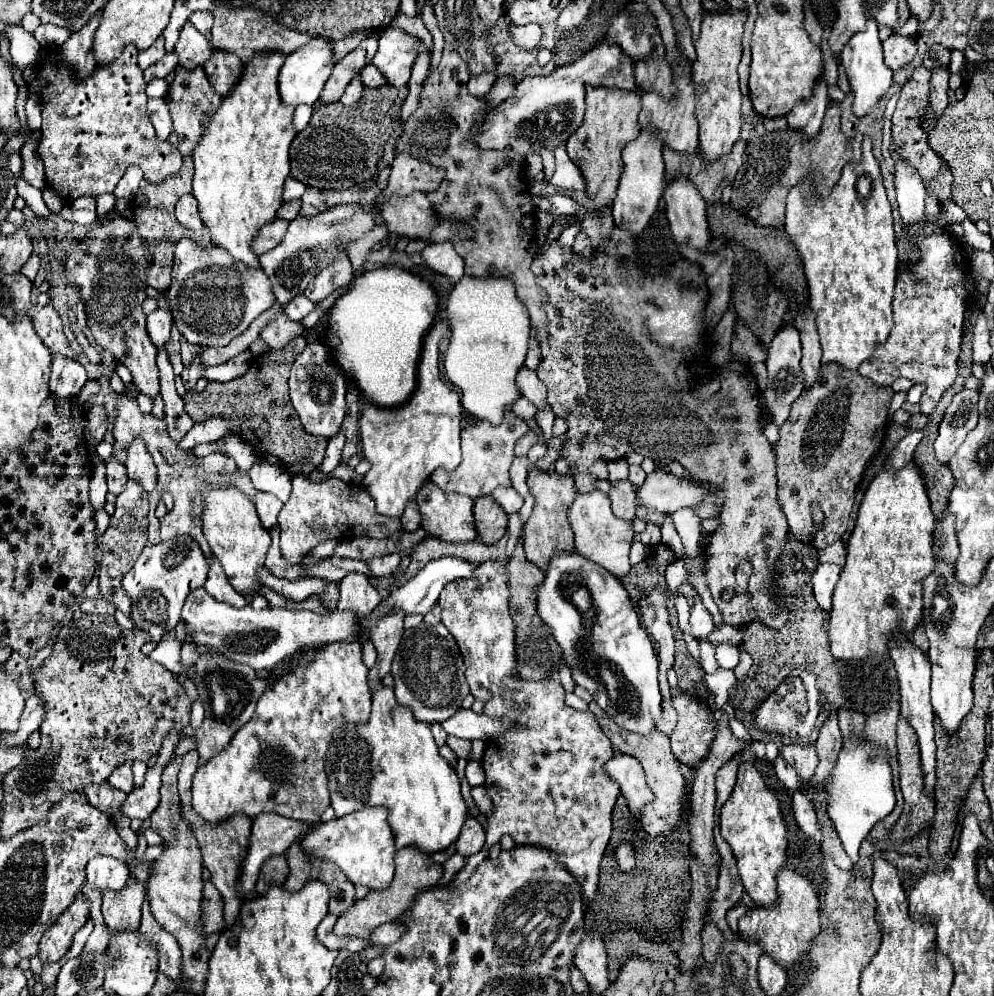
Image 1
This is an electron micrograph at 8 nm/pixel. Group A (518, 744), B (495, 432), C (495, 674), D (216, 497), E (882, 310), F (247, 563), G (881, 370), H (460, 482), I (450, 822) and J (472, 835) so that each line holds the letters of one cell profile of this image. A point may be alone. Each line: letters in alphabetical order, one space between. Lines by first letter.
A
B H
C
D F
E
G
I
J

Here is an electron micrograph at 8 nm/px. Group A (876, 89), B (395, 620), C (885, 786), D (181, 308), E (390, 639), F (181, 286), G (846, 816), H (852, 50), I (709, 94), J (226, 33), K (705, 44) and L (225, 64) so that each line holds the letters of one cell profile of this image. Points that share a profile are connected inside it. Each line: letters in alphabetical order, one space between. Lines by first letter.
A H
B E
C G
D F
I K
J
L

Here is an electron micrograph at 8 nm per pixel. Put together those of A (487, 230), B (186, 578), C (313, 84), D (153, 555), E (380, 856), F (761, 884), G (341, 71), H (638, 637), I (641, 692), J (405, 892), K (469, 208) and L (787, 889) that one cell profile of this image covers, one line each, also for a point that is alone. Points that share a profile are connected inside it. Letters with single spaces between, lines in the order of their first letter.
A K
B D
C
E
F
G
H I
J
L

